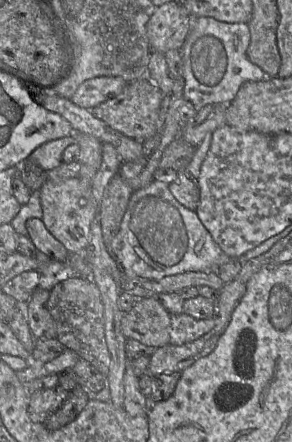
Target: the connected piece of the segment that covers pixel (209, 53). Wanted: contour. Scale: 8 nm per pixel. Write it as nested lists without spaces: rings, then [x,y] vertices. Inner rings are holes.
[[[211,17],[190,19],[189,33],[179,51],[185,82],[183,98],[192,102],[197,112],[208,104],[229,104],[246,81],[272,77],[248,60],[246,50],[249,42],[247,23],[222,22]]]

